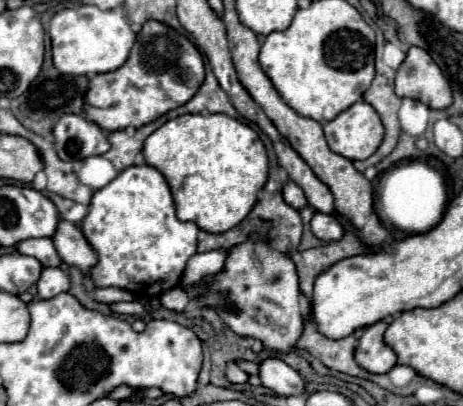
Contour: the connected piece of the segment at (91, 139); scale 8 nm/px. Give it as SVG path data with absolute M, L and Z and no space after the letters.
M80 114L62 116L54 130L54 148L62 160L86 160L110 150L106 132Z

